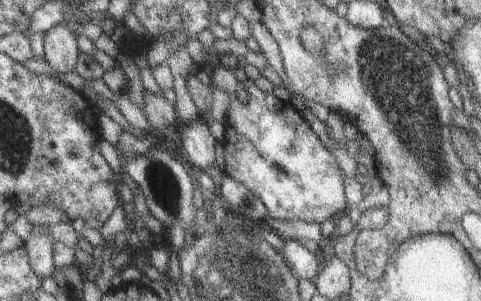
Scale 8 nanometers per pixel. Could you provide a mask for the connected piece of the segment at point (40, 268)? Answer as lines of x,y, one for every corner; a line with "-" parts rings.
47,224
31,225
30,238
23,243
29,267
40,280
51,278
55,268
52,265
53,242
45,235

